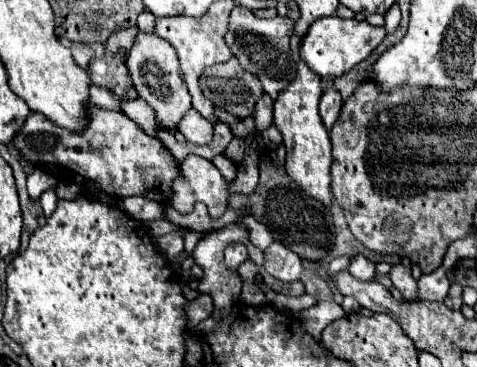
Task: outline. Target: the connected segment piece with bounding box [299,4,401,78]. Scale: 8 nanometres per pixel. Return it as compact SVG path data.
M395 4L387 14L385 14L385 24L383 26L371 26L369 22L357 22L357 20L343 20L339 16L325 16L315 20L309 26L309 32L301 38L299 46L299 58L309 64L309 68L319 74L321 78L335 78L341 76L343 72L351 70L357 62L365 60L377 46L379 42L389 34L395 32L395 28L401 22L399 6Z

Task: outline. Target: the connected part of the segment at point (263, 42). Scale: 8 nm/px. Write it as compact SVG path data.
M235 6L229 16L229 26L225 32L225 44L233 52L233 56L239 60L241 68L255 74L263 82L263 90L277 98L277 94L289 86L289 82L297 76L297 62L291 54L291 36L293 36L295 22L291 18L259 18L245 6Z

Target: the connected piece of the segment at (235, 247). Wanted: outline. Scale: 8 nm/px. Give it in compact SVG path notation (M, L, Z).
M231 242L224 250L224 262L229 270L237 270L247 258L249 258L249 254L247 254L247 246L243 242Z

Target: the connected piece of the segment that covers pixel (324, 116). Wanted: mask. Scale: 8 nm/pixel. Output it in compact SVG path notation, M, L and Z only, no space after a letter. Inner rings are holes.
M329 86L329 88L323 92L321 104L319 104L319 114L321 114L321 120L323 120L323 124L325 124L327 130L331 130L333 124L337 122L339 112L341 112L341 106L343 106L341 94L339 94L333 86Z

